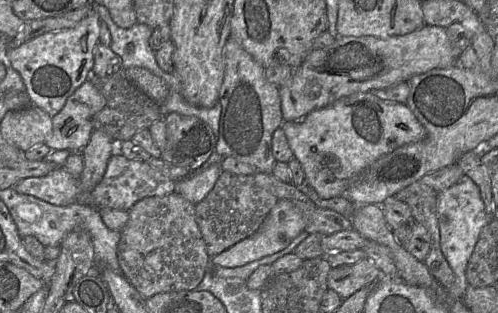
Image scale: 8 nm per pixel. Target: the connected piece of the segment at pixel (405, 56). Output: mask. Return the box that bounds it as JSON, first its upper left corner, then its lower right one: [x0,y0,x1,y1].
[279,25,458,122]

